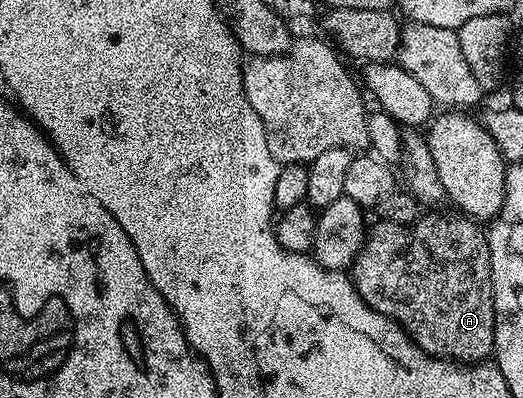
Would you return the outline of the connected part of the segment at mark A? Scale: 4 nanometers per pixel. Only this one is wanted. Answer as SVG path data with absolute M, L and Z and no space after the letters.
M442 212L419 217L413 226L375 221L375 226L369 227L359 254L354 257L352 281L358 295L376 312L398 323L425 354L463 364L485 362L494 353L490 240L487 231L475 219L461 212L438 213Z

